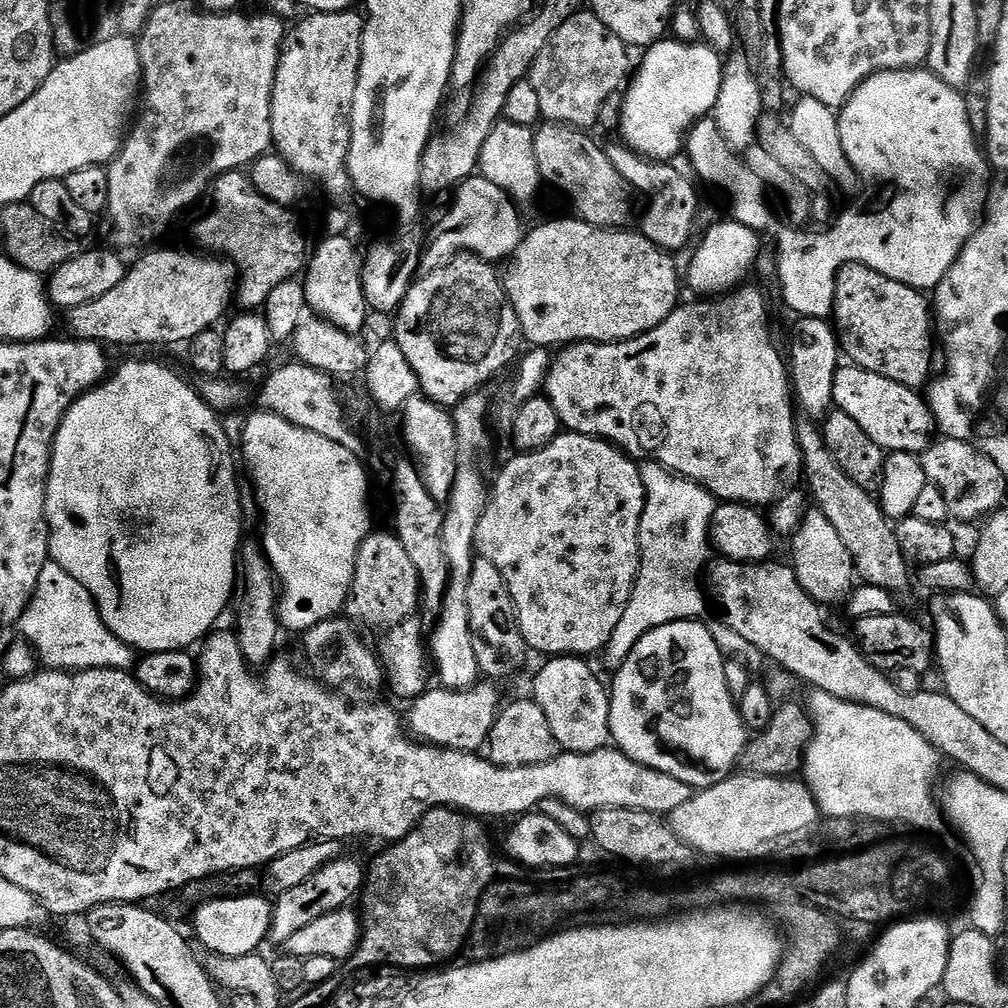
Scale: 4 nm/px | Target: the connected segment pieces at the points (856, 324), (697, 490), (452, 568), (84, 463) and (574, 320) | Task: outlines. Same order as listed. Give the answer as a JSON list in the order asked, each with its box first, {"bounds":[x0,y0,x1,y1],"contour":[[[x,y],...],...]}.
[{"bounds":[834,264,934,389],"contour":[[[847,264],[836,275],[834,327],[840,346],[857,368],[882,374],[907,388],[923,389],[933,379],[934,308],[923,291],[883,276],[865,264]]]},{"bounds":[602,463,717,672],"contour":[[[649,463],[642,472],[644,478],[644,513],[640,515],[639,531],[639,567],[638,575],[632,584],[632,593],[628,599],[622,620],[603,651],[602,659],[610,672],[615,672],[624,664],[632,653],[634,646],[650,630],[658,626],[666,626],[678,621],[700,620],[703,617],[706,596],[702,591],[702,584],[695,580],[695,576],[705,571],[709,563],[710,537],[708,528],[712,525],[712,515],[716,513],[717,501],[698,484],[683,478],[677,478],[671,472],[658,464]]]},{"bounds":[430,467,490,692],"contour":[[[461,467],[456,474],[456,480],[452,483],[452,490],[447,497],[448,508],[443,509],[444,521],[440,527],[440,541],[442,542],[442,550],[446,556],[448,563],[448,589],[444,594],[444,605],[441,606],[438,619],[435,621],[436,629],[433,630],[432,636],[430,632],[430,660],[434,665],[434,676],[436,676],[441,685],[445,688],[453,688],[455,692],[467,692],[468,689],[481,683],[480,667],[478,666],[478,658],[474,658],[473,638],[470,634],[470,616],[468,607],[466,606],[466,590],[470,584],[470,574],[472,573],[472,565],[474,563],[474,530],[480,520],[480,515],[484,513],[484,507],[488,504],[490,495],[489,485],[484,485],[484,480],[475,472],[474,469]]]},{"bounds":[44,360,240,653],"contour":[[[128,360],[115,372],[116,369],[99,388],[93,388],[72,403],[52,444],[52,461],[48,467],[48,485],[44,495],[48,555],[51,563],[70,574],[92,596],[104,625],[137,653],[188,650],[193,647],[191,644],[199,645],[217,627],[216,619],[223,614],[232,596],[232,587],[238,584],[236,551],[240,548],[240,492],[236,489],[232,448],[220,425],[221,417],[174,369],[156,360]]]},{"bounds":[502,218,682,349],"contour":[[[579,218],[572,220],[548,220],[545,224],[540,224],[536,229],[529,231],[525,235],[524,241],[514,250],[514,254],[507,261],[508,273],[503,273],[502,279],[504,289],[508,295],[508,300],[514,306],[518,314],[520,331],[525,341],[529,340],[529,345],[551,349],[555,346],[567,346],[570,344],[617,344],[623,340],[629,340],[635,336],[646,334],[654,330],[672,311],[681,303],[680,284],[682,288],[682,276],[676,273],[676,264],[671,255],[665,249],[659,248],[654,242],[650,242],[639,231],[625,230],[623,228],[596,228],[592,224],[586,223]]]}]

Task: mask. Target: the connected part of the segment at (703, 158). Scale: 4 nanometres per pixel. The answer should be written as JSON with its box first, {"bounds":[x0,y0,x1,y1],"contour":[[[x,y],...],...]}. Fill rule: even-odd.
{"bounds":[685,118,795,236],"contour":[[[705,118],[697,121],[689,129],[685,141],[686,156],[697,174],[706,182],[714,184],[728,192],[731,219],[737,224],[746,225],[748,229],[757,234],[768,236],[790,236],[795,227],[789,223],[780,222],[768,202],[768,187],[762,179],[758,178],[748,164],[732,149],[722,136],[715,119]],[[765,232],[765,233],[764,233]]]}

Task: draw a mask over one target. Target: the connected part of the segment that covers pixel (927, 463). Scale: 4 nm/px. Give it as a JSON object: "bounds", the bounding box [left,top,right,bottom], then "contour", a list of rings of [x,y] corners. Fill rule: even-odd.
{"bounds":[920,437,1006,520],"contour":[[[943,437],[930,444],[920,458],[925,479],[943,496],[949,517],[974,520],[994,512],[1004,501],[1006,482],[995,463],[969,441]]]}

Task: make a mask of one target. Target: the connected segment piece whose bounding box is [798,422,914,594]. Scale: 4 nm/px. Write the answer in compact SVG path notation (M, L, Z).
M804 422L799 425L800 458L802 476L808 479L807 495L826 522L842 538L842 546L852 559L852 566L860 584L878 586L893 594L901 594L907 590L914 580L908 577L910 566L901 554L896 541L896 533L889 517L885 516L879 503L868 497L869 489L854 481L834 462L830 450L824 448L824 433L815 423Z

